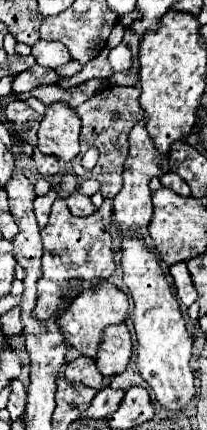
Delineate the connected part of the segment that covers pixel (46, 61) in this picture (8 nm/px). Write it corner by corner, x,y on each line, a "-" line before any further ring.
39,39
31,49
33,49
31,55
43,67
57,69
57,67
67,65
71,61
71,55
69,55
67,47
63,43
59,43
59,41
43,41
43,39

